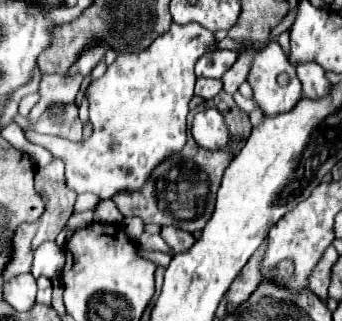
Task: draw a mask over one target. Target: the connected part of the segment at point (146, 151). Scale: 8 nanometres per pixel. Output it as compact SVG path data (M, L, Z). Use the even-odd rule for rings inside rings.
M195 22L171 24L169 32L155 38L149 48L135 54L119 54L103 78L91 82L87 98L93 134L85 142L79 142L83 137L83 124L74 103L66 104L62 124L53 121L47 108L36 123L36 131L40 134L31 132L31 142L47 148L65 162L65 184L75 194L93 192L105 200L121 190L141 188L163 158L185 146L187 104L193 98L195 86L193 66L213 44L213 32Z

